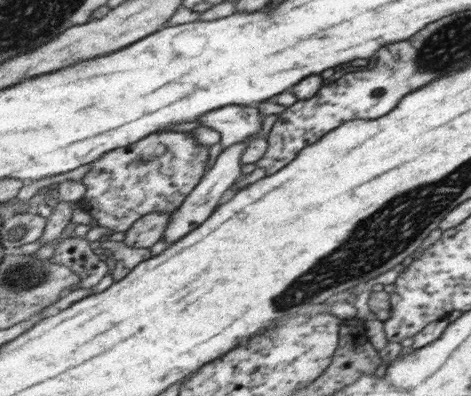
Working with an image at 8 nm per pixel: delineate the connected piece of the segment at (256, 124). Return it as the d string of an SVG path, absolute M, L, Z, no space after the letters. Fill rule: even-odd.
M256 104L248 106L230 105L198 118L201 125L217 131L220 135L220 148L225 150L233 144L259 134L262 130L264 115Z

